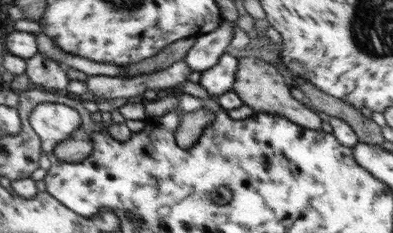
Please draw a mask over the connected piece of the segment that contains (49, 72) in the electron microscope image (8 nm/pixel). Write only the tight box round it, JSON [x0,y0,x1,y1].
[26,54,73,89]

